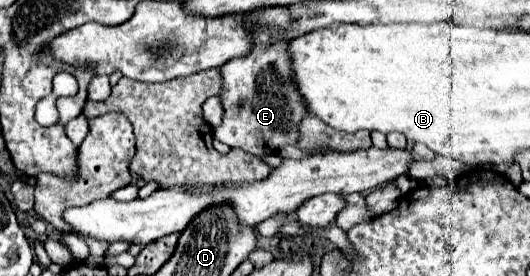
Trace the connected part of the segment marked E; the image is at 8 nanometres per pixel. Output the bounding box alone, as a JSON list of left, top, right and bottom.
[213,30,309,156]

